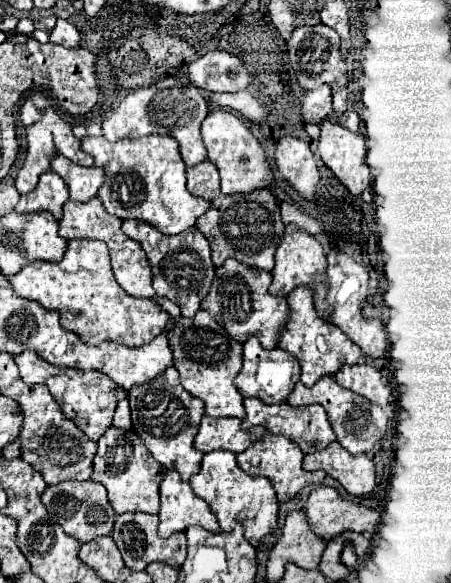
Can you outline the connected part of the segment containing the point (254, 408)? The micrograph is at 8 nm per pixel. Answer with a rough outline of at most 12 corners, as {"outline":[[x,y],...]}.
{"outline":[[246,398],[242,430],[260,424],[304,454],[334,440],[318,404],[294,408]]}

